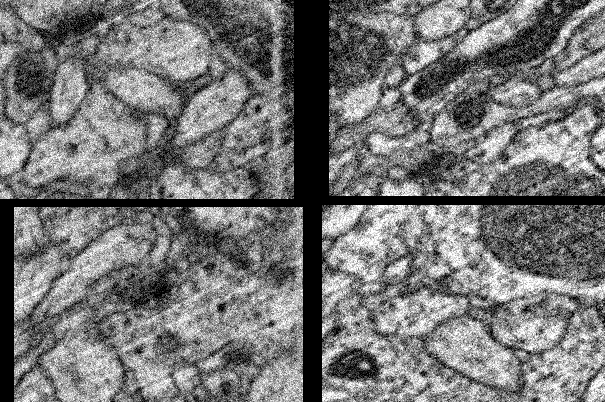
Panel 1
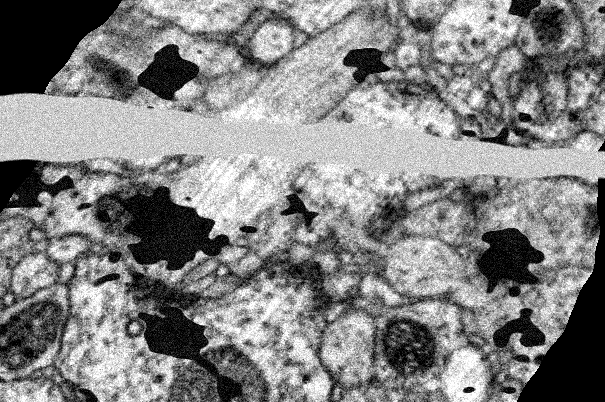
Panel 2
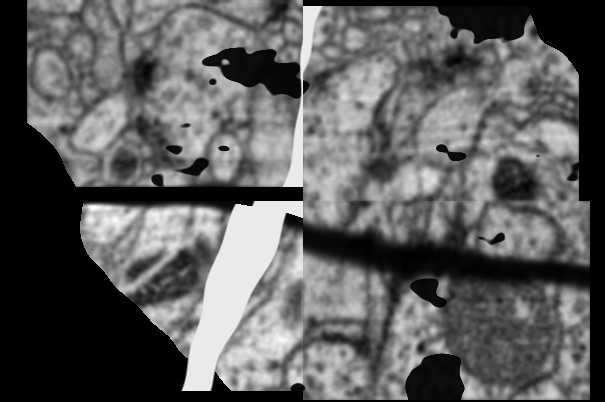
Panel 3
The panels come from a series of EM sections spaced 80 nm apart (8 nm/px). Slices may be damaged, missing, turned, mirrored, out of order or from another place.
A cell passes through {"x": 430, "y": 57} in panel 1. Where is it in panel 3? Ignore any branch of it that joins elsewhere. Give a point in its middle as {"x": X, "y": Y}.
{"x": 472, "y": 322}

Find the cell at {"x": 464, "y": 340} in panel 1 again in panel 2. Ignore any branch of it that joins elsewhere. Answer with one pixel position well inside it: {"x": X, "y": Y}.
{"x": 346, "y": 350}

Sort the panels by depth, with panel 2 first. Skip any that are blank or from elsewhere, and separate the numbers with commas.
2, 3, 1

